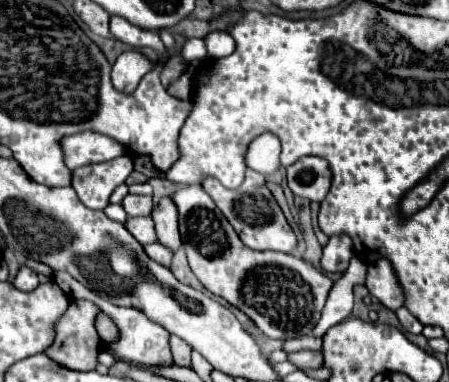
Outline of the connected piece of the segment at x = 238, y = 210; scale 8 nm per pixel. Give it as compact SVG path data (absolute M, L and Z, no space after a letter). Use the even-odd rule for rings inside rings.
M247 170L245 182L235 190L229 190L229 188L221 186L221 182L217 182L215 178L213 180L209 178L207 182L203 182L203 188L215 200L217 208L225 214L225 218L235 228L235 232L239 234L239 238L243 240L243 244L247 248L277 250L277 252L289 252L289 254L295 250L297 238L295 238L291 226L287 224L281 208L277 206L275 198L271 196L263 174L259 174L255 170Z

